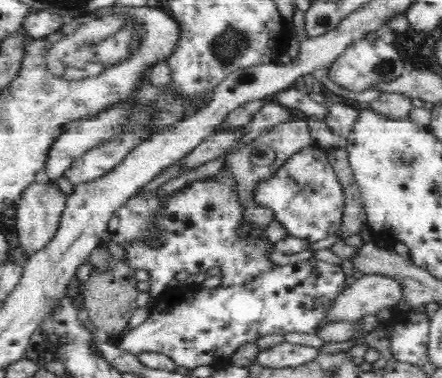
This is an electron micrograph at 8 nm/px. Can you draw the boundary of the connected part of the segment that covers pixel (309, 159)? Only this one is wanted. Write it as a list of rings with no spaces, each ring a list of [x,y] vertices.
[[[317,145],[305,147],[289,157],[275,174],[255,190],[255,202],[271,208],[275,221],[286,228],[290,237],[307,242],[323,240],[337,234],[344,213],[344,193],[325,151]]]

